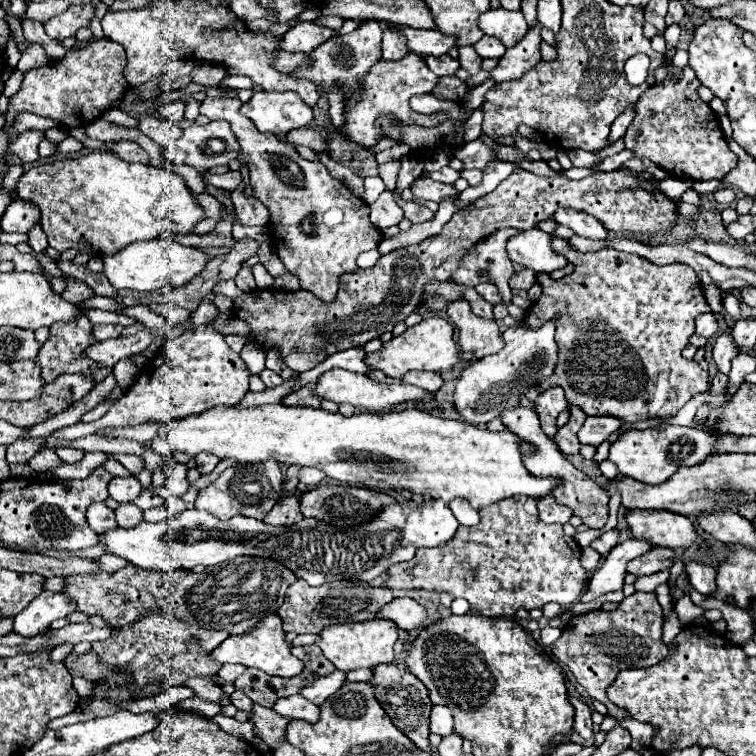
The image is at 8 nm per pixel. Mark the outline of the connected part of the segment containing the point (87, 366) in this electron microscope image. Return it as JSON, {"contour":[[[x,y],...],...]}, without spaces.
{"contour":[[[81,317],[81,321],[73,321],[71,325],[51,325],[51,339],[39,349],[37,361],[41,365],[41,377],[51,383],[63,373],[79,373],[83,377],[93,379],[93,371],[99,367],[93,359],[85,355],[85,351],[97,343],[93,337],[93,325],[89,323],[87,317]]]}

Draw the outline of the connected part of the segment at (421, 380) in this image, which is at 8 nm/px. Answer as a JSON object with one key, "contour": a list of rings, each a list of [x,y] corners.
{"contour":[[[409,371],[401,377],[401,383],[417,385],[421,389],[427,389],[427,391],[435,393],[435,391],[441,389],[443,379],[439,377],[439,373],[431,373],[431,371]]]}

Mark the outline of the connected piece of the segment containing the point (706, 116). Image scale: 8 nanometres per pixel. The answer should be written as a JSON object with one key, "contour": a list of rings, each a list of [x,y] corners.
{"contour":[[[667,63],[665,79],[645,91],[635,105],[635,117],[623,137],[625,149],[633,151],[639,159],[651,159],[671,177],[685,181],[723,179],[731,169],[735,169],[739,159],[729,149],[717,115],[699,99],[699,87],[701,83],[689,65],[683,67],[677,77],[673,73],[673,65]]]}

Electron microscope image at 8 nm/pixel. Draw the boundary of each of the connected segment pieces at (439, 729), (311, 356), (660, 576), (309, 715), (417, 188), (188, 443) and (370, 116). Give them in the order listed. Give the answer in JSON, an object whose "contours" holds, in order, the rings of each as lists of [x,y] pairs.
{"contours":[[[[433,705],[433,711],[431,711],[431,733],[447,737],[453,731],[455,731],[455,727],[453,727],[451,709],[443,707],[443,705]]],[[[291,353],[291,355],[285,355],[283,361],[293,371],[309,371],[323,359],[327,359],[327,353]]],[[[661,571],[661,573],[653,573],[653,575],[641,575],[637,577],[637,581],[633,583],[637,591],[655,591],[661,583],[669,581],[669,571]]],[[[291,695],[291,697],[283,697],[281,701],[275,703],[275,713],[289,717],[289,719],[303,719],[307,723],[317,723],[319,721],[319,707],[305,701],[305,697],[301,695]]],[[[419,177],[411,183],[411,193],[415,199],[431,199],[431,201],[443,201],[445,197],[453,197],[457,195],[453,185],[445,185],[445,183],[437,183],[431,181],[427,177]]],[[[217,405],[197,415],[189,415],[185,419],[173,423],[153,421],[159,429],[157,435],[165,437],[169,444],[169,452],[157,452],[165,461],[175,451],[199,455],[211,453],[219,459],[235,459],[239,463],[261,463],[267,459],[275,459],[287,465],[305,465],[317,467],[325,471],[331,479],[337,479],[345,485],[367,487],[377,491],[397,491],[407,489],[411,493],[429,495],[431,499],[443,499],[445,505],[451,505],[453,499],[465,499],[473,509],[481,509],[493,505],[499,499],[513,495],[527,495],[533,499],[541,499],[553,493],[563,481],[561,477],[537,477],[527,471],[523,457],[535,453],[535,447],[527,441],[515,437],[509,431],[491,433],[487,429],[479,429],[467,421],[441,419],[431,413],[423,413],[417,409],[409,411],[391,411],[391,413],[359,413],[351,417],[343,417],[341,413],[329,413],[325,409],[313,407],[287,407],[287,405],[259,405],[259,407],[227,407]]],[[[407,53],[401,61],[377,61],[377,65],[373,65],[373,69],[363,77],[363,91],[359,97],[355,97],[355,103],[347,101],[345,103],[345,125],[341,129],[341,133],[355,141],[361,147],[371,147],[375,145],[383,133],[379,127],[375,127],[375,121],[379,115],[389,113],[395,119],[401,119],[403,123],[411,123],[411,125],[421,125],[421,127],[437,127],[446,120],[446,114],[437,112],[432,115],[425,115],[413,111],[409,107],[409,97],[417,95],[417,93],[425,93],[429,89],[433,89],[437,85],[437,77],[433,71],[429,71],[425,57],[419,53]]]]}

